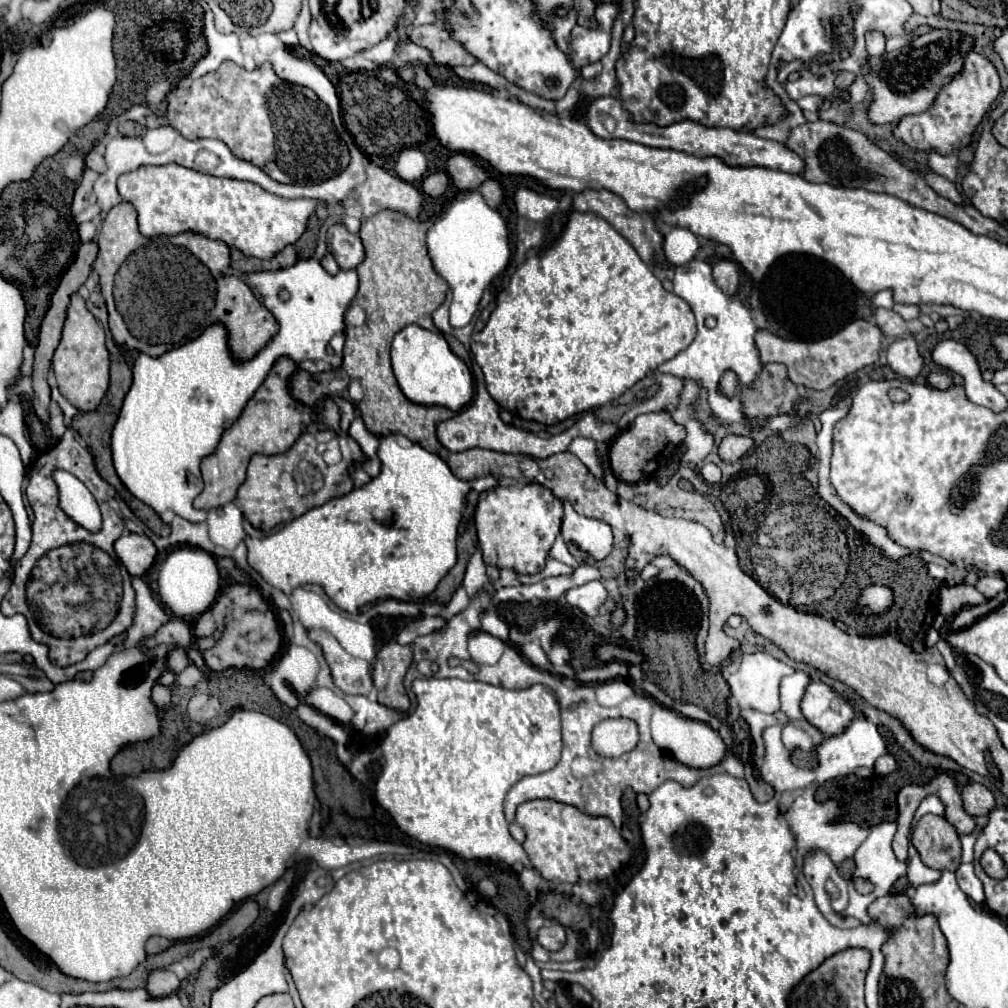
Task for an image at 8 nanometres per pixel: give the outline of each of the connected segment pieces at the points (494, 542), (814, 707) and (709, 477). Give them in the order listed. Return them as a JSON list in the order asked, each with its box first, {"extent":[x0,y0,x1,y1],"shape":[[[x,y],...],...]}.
[{"extent":[474,483,562,575],"shape":[[[528,483],[522,487],[496,485],[478,501],[474,523],[488,565],[532,575],[544,567],[548,551],[560,533],[562,501],[540,483]]]},{"extent":[802,681,852,735],"shape":[[[810,681],[802,697],[802,715],[822,735],[838,735],[852,721],[852,705],[822,681]]]},{"extent":[700,463,722,483],"shape":[[[706,463],[700,473],[702,473],[702,477],[704,477],[708,483],[718,483],[718,481],[722,479],[721,469],[717,465],[714,465],[714,463]]]}]

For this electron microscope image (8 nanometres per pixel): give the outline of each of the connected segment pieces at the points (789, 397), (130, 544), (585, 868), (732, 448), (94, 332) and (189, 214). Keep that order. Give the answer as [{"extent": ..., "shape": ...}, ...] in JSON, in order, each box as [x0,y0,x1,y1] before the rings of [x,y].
[{"extent":[742,363,800,423],"shape":[[[780,363],[764,365],[758,381],[742,391],[744,413],[760,423],[760,417],[790,413],[800,401],[798,387],[786,377],[786,367]]]},{"extent":[114,533,156,575],"shape":[[[138,533],[120,535],[120,539],[114,543],[114,549],[130,575],[144,575],[156,557],[154,543],[146,535]]]},{"extent":[516,801,632,885],"shape":[[[526,801],[516,811],[516,823],[526,831],[524,851],[544,879],[554,885],[578,881],[602,881],[628,864],[632,849],[608,817],[584,815],[584,811],[552,801]]]},{"extent":[718,435,754,463],"shape":[[[726,435],[718,447],[718,455],[724,463],[736,463],[738,459],[742,459],[750,449],[754,447],[754,439],[752,437],[744,437],[744,435]]]},{"extent":[52,293,110,411],"shape":[[[74,293],[68,305],[60,345],[56,347],[52,357],[52,369],[58,381],[58,389],[76,409],[94,411],[108,389],[108,367],[110,357],[104,345],[104,329],[96,321],[96,317],[86,309],[84,299],[78,293]]]},{"extent":[118,163,316,259],"shape":[[[176,163],[142,165],[120,175],[118,191],[138,211],[138,225],[144,237],[200,233],[240,249],[248,257],[272,259],[286,245],[296,243],[316,209],[312,199],[284,199],[264,191],[250,181],[212,177]]]}]

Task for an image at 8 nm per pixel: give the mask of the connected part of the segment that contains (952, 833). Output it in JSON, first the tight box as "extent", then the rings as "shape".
{"extent":[912,815,960,871],"shape":[[[924,815],[914,827],[912,845],[932,869],[956,871],[960,865],[960,837],[944,817]]]}

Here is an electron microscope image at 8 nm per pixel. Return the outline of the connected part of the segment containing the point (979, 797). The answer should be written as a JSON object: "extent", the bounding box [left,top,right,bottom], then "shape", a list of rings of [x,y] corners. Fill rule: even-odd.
{"extent":[962,783,994,817],"shape":[[[970,783],[970,785],[966,785],[962,789],[962,801],[964,801],[966,813],[972,815],[972,817],[988,815],[994,809],[994,795],[982,783]]]}

